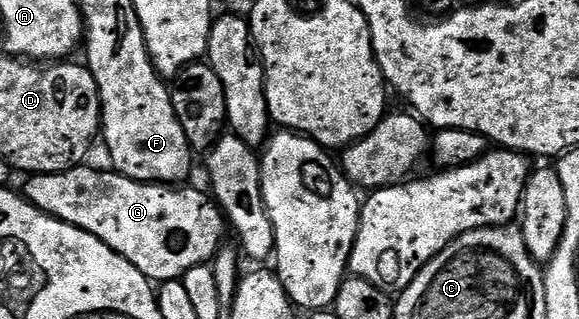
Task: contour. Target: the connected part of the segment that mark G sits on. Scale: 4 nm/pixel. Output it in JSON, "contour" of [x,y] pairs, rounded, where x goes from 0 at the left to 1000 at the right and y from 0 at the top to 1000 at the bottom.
{"contour":[[[142,517],[136,524],[124,524],[121,536],[104,536],[102,542],[88,542],[86,549],[50,549],[45,558],[43,599],[40,596],[40,618],[54,639],[55,649],[64,649],[74,671],[86,674],[97,687],[109,690],[111,699],[123,702],[124,712],[143,718],[150,730],[157,730],[171,755],[178,755],[199,793],[206,793],[206,806],[212,806],[219,818],[226,818],[226,831],[233,831],[233,843],[240,843],[240,856],[247,856],[266,890],[276,893],[295,881],[297,875],[313,875],[339,837],[359,828],[375,803],[375,790],[383,777],[390,759],[389,724],[392,737],[392,690],[380,649],[359,608],[354,611],[340,586],[326,586],[328,580],[294,580],[288,574],[242,574],[218,549],[206,549],[193,530],[183,536],[166,536],[155,517]]]}

